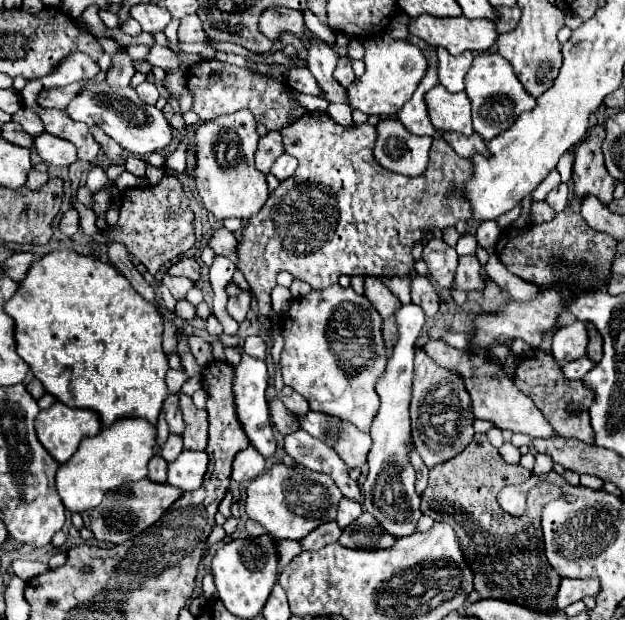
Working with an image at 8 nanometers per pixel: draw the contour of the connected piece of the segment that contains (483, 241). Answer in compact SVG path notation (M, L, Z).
M485 222L485 224L481 224L479 228L477 228L477 244L481 246L481 248L485 248L487 250L487 254L493 254L495 252L495 244L497 244L497 240L499 240L499 234L501 234L501 230L499 230L499 226L497 226L497 222Z

